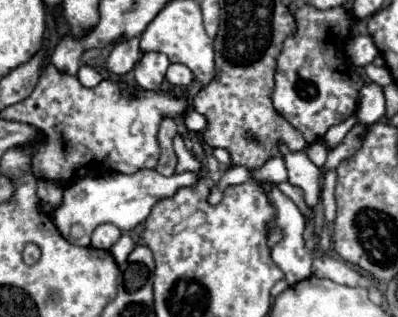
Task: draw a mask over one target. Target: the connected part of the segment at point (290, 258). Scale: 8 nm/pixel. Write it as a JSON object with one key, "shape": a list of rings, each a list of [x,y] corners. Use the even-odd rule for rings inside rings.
{"shape":[[[278,186],[270,188],[268,198],[278,210],[278,216],[272,222],[270,230],[274,230],[276,226],[284,228],[284,240],[274,246],[274,262],[280,266],[288,282],[302,282],[312,274],[312,252],[304,242],[304,216],[296,208],[296,204],[278,190]]]}

